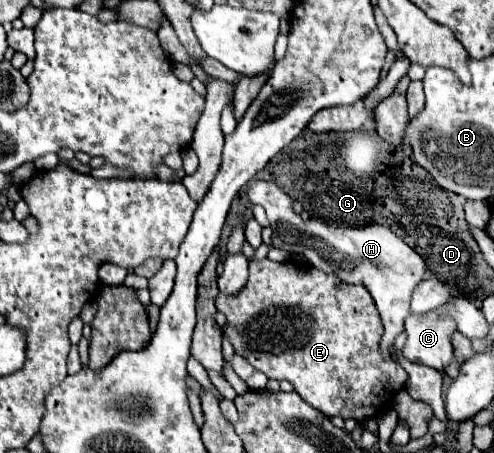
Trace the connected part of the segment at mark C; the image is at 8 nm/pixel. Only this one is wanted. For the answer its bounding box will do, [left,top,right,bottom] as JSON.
[402,307,456,371]

